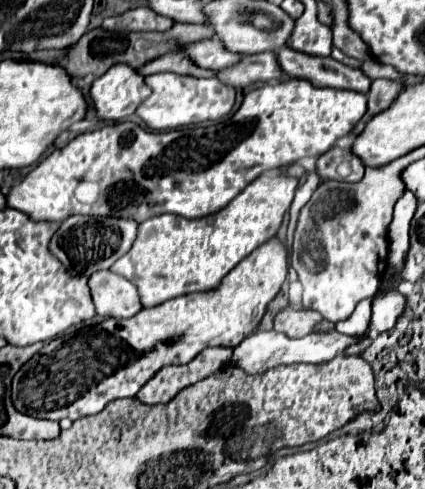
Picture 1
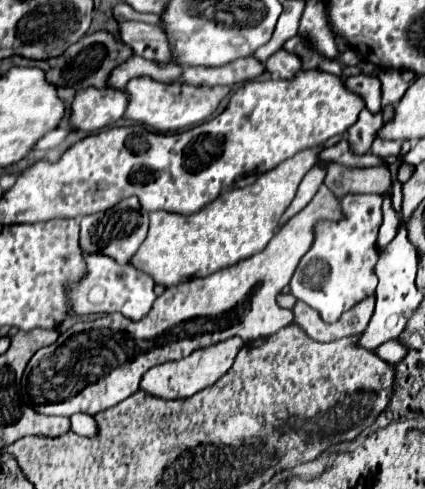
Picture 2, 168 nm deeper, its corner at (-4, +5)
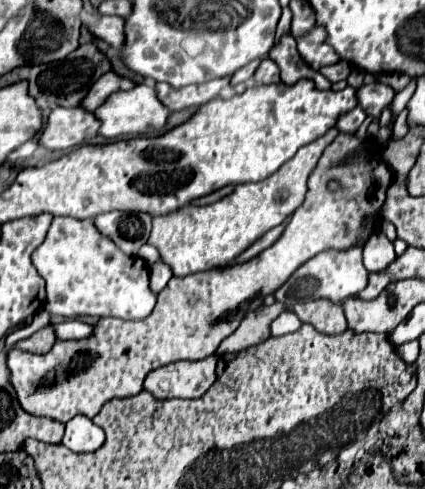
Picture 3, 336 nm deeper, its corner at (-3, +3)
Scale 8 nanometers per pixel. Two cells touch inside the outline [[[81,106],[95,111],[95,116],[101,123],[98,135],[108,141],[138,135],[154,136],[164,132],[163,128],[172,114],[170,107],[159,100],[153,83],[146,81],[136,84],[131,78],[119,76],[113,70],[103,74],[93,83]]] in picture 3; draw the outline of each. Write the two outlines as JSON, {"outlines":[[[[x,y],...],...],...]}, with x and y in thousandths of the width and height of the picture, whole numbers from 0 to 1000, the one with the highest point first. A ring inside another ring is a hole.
{"outlines":[[[[261,143],[219,170],[205,196],[193,204],[191,217],[212,227],[228,225],[238,211],[247,209],[268,188],[278,184],[311,184],[318,174],[320,168],[308,164],[308,160],[280,155],[280,151]]],[[[346,166],[320,172],[311,184],[268,188],[221,227],[238,252],[231,276],[247,280],[254,288],[325,276],[362,278],[386,270],[384,262],[405,233],[400,219],[384,215],[384,209],[374,204],[360,170]]]]}

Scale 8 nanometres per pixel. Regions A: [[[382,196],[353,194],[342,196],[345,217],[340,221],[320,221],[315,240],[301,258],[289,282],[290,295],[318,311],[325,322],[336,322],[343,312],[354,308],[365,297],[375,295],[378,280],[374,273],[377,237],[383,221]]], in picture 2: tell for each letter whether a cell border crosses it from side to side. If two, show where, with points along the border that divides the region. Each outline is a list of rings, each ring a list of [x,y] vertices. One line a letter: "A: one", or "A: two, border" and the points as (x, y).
A: one

